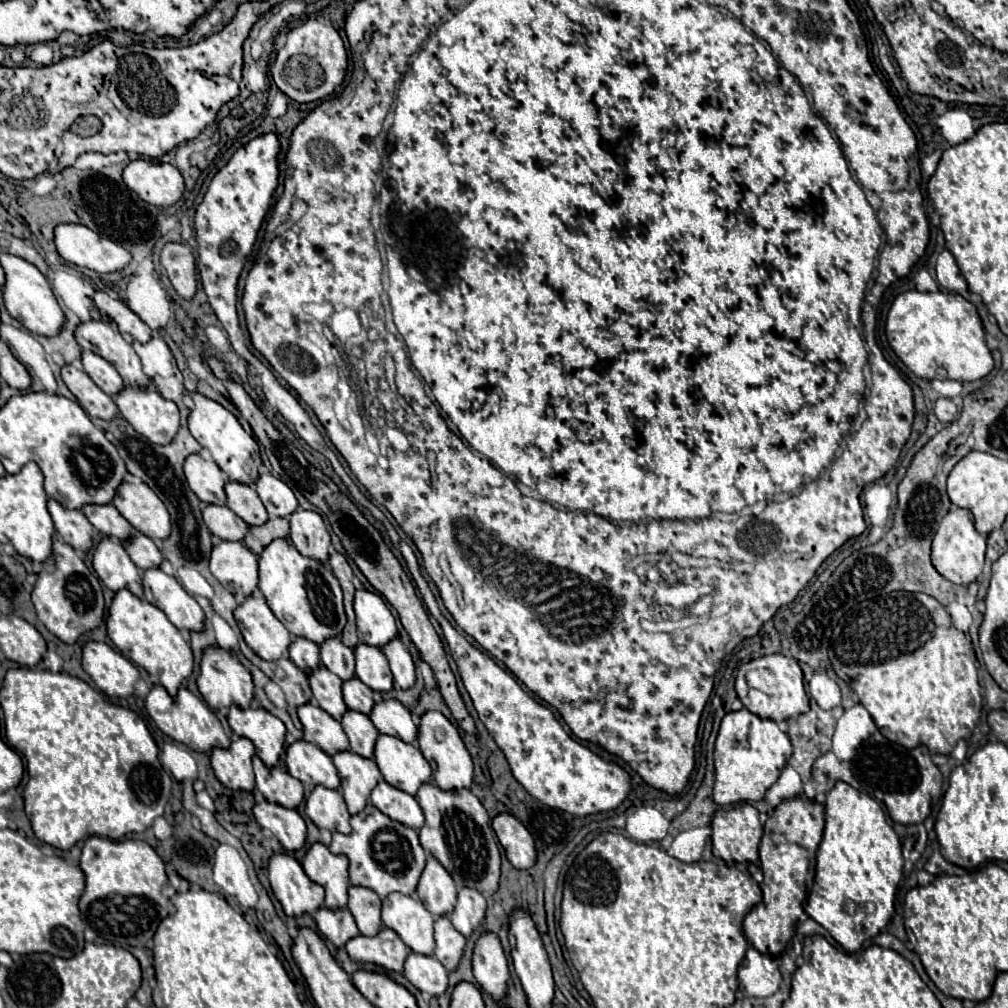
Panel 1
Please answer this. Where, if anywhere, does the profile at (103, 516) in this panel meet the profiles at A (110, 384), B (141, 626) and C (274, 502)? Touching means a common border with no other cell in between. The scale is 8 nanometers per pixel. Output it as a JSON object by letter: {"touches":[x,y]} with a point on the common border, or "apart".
{"A":"apart","B":"apart","C":"apart"}

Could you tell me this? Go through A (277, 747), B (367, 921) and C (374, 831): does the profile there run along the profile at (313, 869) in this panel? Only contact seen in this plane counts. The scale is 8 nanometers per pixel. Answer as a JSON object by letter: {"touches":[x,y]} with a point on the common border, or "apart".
{"A":"apart","B":{"touches":[347,896]},"C":{"touches":[347,859]}}

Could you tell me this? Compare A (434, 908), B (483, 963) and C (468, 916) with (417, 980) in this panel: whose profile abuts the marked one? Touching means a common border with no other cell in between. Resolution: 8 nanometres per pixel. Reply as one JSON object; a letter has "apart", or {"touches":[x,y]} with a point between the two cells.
{"A":"apart","B":"apart","C":"apart"}

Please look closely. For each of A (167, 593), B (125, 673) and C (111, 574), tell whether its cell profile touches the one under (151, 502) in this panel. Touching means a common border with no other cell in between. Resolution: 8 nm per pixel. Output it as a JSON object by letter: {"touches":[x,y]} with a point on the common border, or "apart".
{"A":"apart","B":"apart","C":"apart"}

